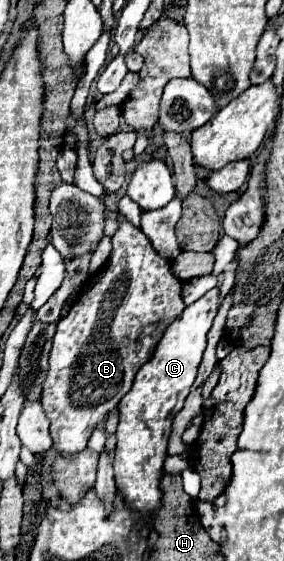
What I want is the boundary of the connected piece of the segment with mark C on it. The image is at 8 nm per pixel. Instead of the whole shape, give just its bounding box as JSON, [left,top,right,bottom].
[115,287,219,519]

